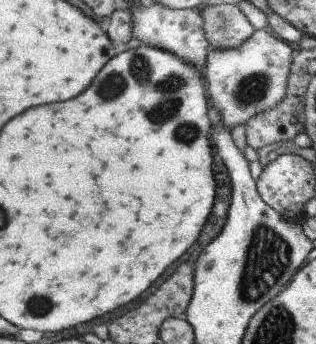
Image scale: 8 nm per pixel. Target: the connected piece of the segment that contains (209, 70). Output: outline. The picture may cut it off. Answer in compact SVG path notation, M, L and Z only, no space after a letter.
M263 29L252 35L237 48L229 50L209 49L204 68L205 93L209 109L217 113L226 128L245 124L248 118L272 108L282 98L292 63L292 45L279 37L273 37Z

